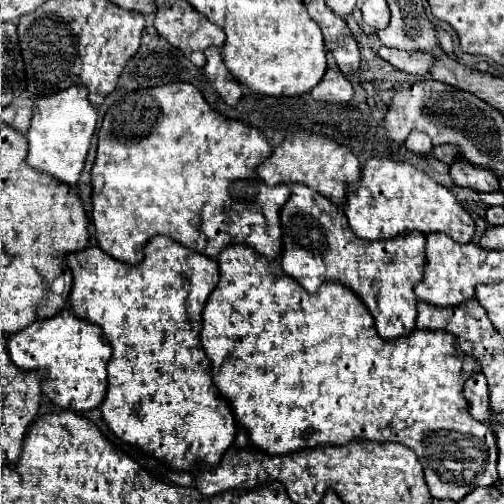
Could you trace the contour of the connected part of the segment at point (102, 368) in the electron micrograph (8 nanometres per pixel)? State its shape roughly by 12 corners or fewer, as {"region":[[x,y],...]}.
{"region":[[64,310],[6,338],[12,362],[48,372],[42,394],[90,412],[112,356],[102,328]]}

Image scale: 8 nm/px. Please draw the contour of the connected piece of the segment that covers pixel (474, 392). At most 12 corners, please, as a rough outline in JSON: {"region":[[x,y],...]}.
{"region":[[478,372],[464,384],[474,420],[488,424],[486,378]]}

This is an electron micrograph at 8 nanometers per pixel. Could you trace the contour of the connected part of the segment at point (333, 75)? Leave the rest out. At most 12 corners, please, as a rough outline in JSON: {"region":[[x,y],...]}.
{"region":[[330,66],[312,90],[318,102],[348,104],[352,84]]}

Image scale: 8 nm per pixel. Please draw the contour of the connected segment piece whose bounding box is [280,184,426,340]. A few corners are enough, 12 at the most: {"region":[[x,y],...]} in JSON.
{"region":[[304,184],[280,212],[282,270],[348,286],[384,340],[416,328],[426,236],[366,242]]}

